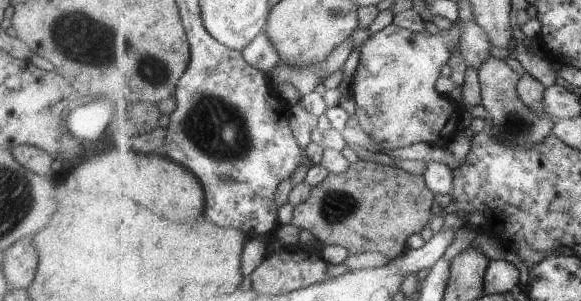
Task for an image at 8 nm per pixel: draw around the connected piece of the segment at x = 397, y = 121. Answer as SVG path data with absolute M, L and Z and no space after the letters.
M458 19L447 30L423 31L416 33L391 23L382 31L374 34L361 48L359 65L354 73L354 91L348 102L353 107L357 121L388 154L417 143L432 146L445 146L452 132L458 131L458 124L464 110L459 109L448 95L438 94L436 82L463 42L463 28Z

